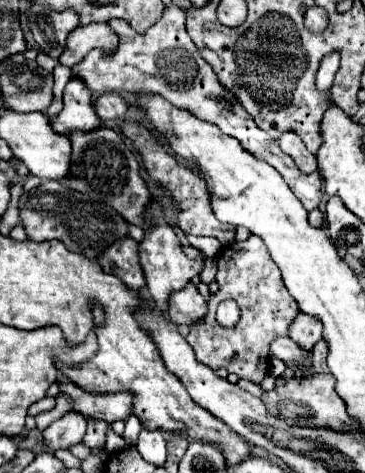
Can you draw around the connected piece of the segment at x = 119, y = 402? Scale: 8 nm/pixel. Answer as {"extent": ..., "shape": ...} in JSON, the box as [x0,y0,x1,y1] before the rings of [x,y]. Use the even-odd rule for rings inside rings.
{"extent":[57,377,131,423],"shape":[[[65,377],[57,379],[59,393],[71,399],[71,411],[83,413],[87,419],[101,419],[113,423],[117,419],[127,419],[131,415],[131,393],[111,393],[111,395],[87,395],[81,387]]]}

